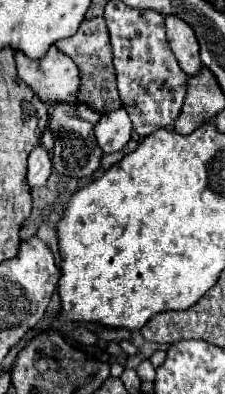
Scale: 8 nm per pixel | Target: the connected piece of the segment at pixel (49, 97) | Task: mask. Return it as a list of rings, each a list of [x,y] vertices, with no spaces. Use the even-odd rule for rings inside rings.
[[[54,45],[48,49],[42,61],[30,61],[16,53],[18,77],[48,105],[56,101],[76,103],[76,91],[80,85],[78,67],[72,59],[60,53]]]

